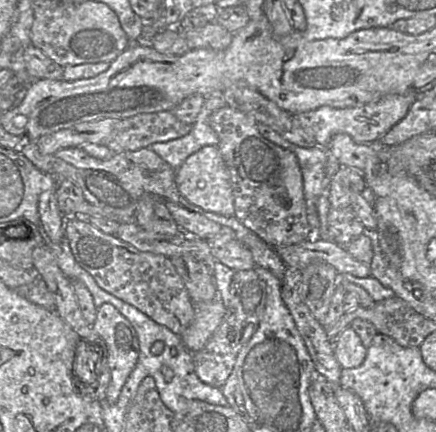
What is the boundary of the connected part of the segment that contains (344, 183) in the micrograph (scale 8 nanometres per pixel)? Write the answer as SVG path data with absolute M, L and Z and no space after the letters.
M341 166L332 177L327 189L330 208L350 208L351 195L361 194L365 188L366 183L361 172L347 166Z

